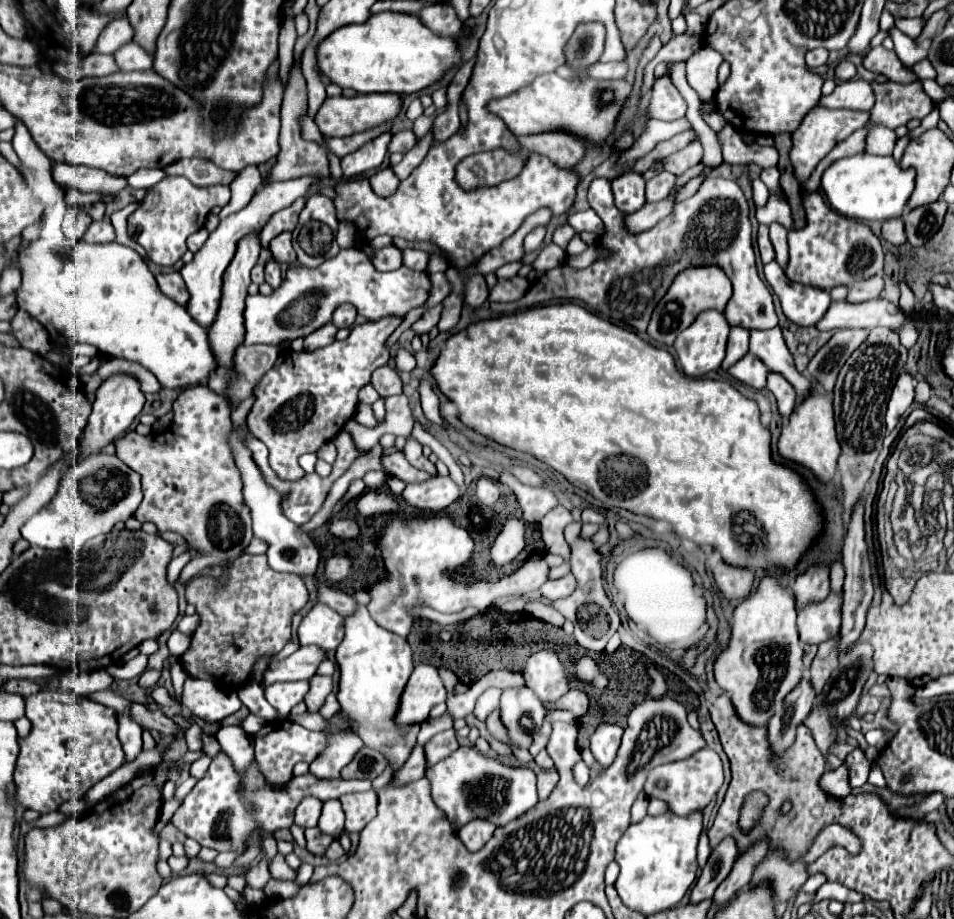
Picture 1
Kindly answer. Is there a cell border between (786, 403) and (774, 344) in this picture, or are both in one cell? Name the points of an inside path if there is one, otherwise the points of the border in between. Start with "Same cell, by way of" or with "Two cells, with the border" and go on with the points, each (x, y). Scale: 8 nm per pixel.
Two cells, with the border (768, 371), (775, 371), (776, 373), (783, 374), (783, 376), (793, 385), (793, 388), (795, 388), (796, 393), (798, 394), (798, 399)

